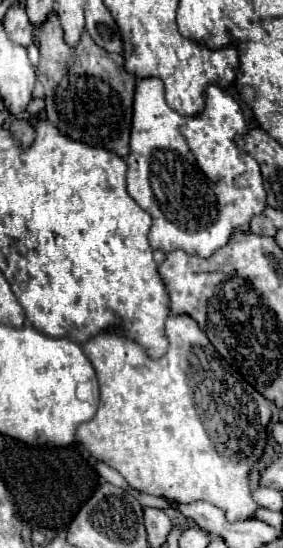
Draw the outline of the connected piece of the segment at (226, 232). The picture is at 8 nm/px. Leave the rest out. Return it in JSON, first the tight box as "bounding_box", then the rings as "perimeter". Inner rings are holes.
{"bounding_box":[126,77,266,257],"perimeter":[[[144,77],[136,81],[134,117],[130,131],[130,155],[126,157],[128,195],[152,217],[150,245],[164,253],[182,249],[198,257],[210,257],[216,249],[228,243],[236,229],[248,229],[250,217],[266,207],[266,191],[258,163],[244,153],[236,141],[236,133],[246,133],[246,119],[236,99],[220,85],[210,83],[204,95],[204,109],[198,115],[184,117],[168,107],[164,99],[164,83],[158,77]]]}

